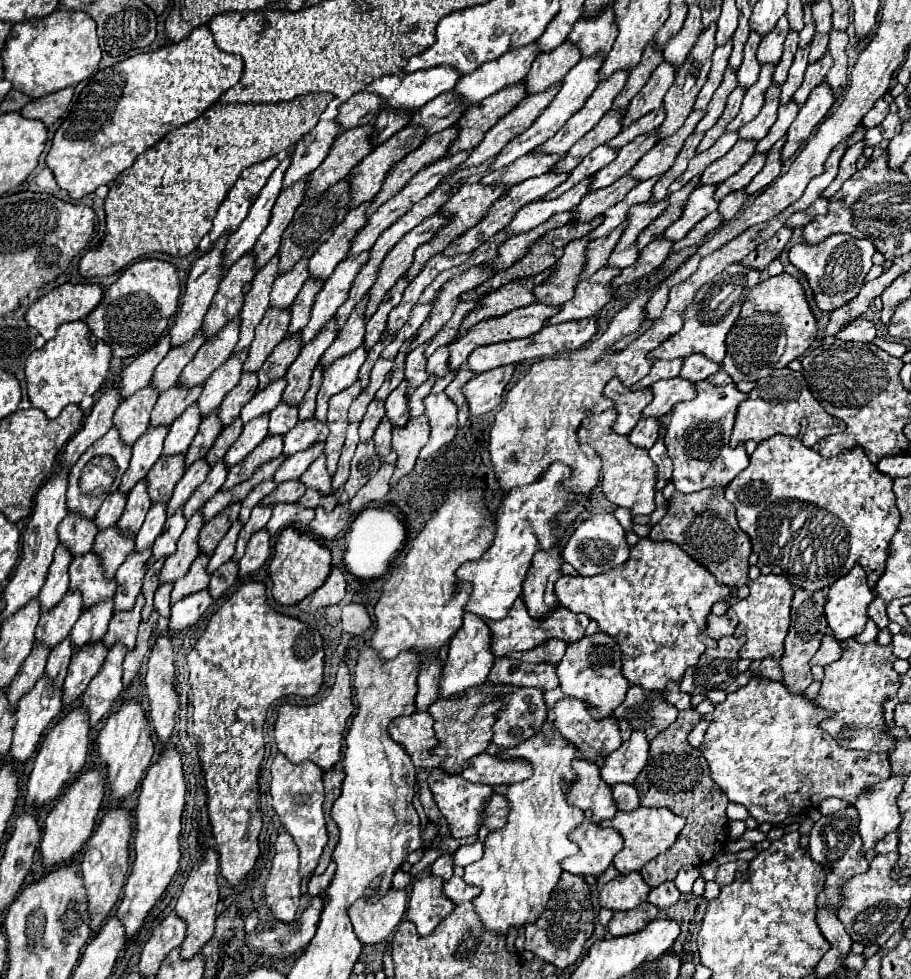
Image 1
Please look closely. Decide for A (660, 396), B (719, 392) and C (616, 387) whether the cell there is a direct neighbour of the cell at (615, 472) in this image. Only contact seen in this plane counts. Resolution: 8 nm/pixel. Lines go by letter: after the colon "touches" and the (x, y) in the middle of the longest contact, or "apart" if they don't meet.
A: apart
B: touches (656, 469)
C: touches (613, 421)

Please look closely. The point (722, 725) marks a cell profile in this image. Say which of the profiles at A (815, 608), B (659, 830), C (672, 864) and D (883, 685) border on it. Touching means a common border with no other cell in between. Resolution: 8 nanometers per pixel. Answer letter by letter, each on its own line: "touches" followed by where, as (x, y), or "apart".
A: touches (789, 689)
B: apart
C: touches (706, 762)
D: touches (834, 739)

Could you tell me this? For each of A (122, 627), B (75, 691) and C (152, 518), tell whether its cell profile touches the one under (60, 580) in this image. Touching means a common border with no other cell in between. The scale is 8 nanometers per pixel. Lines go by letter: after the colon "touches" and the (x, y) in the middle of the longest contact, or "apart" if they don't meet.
A: apart
B: apart
C: apart

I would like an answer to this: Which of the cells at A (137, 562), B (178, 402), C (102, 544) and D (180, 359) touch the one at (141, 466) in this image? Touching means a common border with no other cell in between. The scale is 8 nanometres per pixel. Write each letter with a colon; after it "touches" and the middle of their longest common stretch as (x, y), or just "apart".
A: apart
B: touches (160, 424)
C: apart
D: apart

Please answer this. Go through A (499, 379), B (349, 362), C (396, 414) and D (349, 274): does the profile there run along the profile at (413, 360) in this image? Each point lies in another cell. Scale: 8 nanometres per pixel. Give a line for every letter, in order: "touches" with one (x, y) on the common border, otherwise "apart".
A: apart
B: apart
C: touches (409, 385)
D: apart

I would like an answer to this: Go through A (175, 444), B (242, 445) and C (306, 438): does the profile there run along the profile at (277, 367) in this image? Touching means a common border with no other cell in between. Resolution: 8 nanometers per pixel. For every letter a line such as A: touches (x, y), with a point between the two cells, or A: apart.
A: apart
B: apart
C: apart

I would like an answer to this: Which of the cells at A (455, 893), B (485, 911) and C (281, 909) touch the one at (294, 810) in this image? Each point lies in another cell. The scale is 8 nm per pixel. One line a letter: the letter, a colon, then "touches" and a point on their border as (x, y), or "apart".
A: apart
B: apart
C: touches (298, 852)

